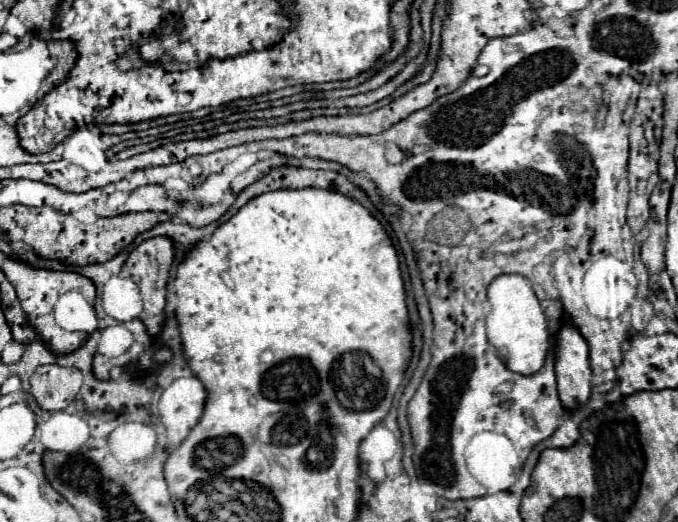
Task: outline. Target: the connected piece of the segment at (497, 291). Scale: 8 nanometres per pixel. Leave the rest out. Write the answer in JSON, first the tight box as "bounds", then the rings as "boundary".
{"bounds":[485,274,549,376],"boundary":[[[519,274],[497,276],[487,288],[487,298],[491,302],[491,312],[485,320],[487,338],[495,348],[497,356],[507,364],[509,370],[517,374],[531,376],[539,372],[549,352],[549,332],[547,318],[531,288],[531,282]]]}

